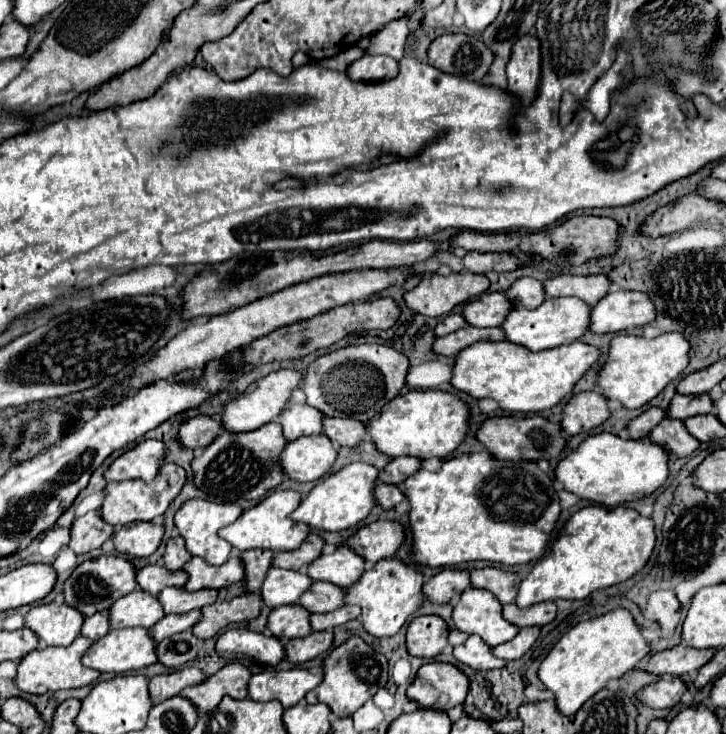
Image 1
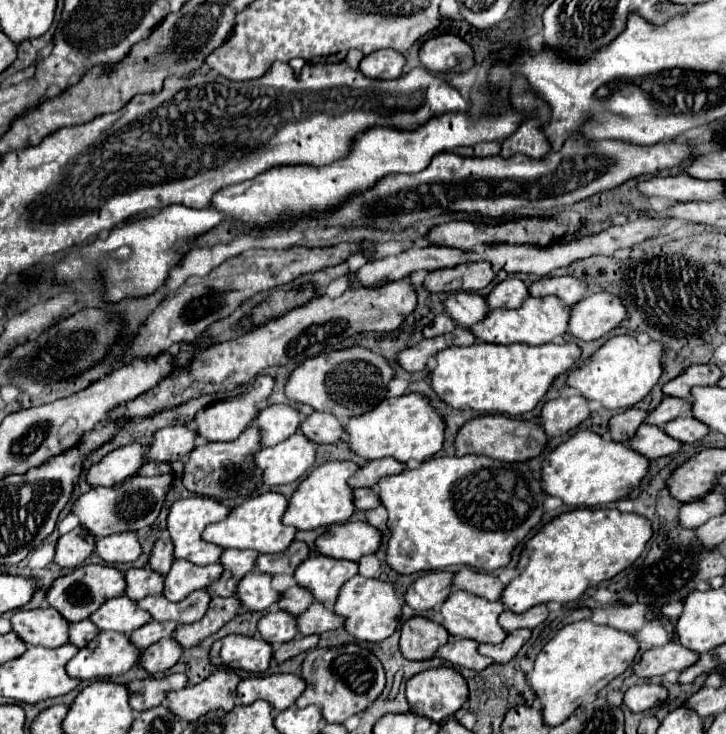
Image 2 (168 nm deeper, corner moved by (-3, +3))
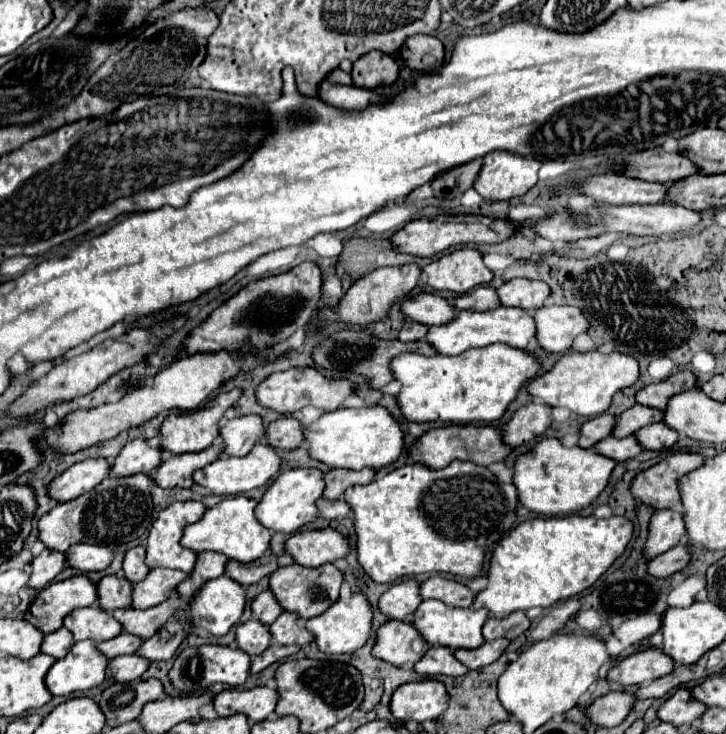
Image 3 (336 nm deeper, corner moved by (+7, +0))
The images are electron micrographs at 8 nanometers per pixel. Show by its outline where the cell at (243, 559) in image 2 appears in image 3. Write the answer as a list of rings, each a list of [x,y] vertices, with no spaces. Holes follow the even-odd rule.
[[[200,552],[196,558],[194,570],[188,574],[188,578],[184,582],[180,582],[176,586],[176,592],[184,598],[192,598],[196,594],[196,588],[200,588],[200,584],[204,584],[204,580],[218,578],[224,574],[226,562],[228,562],[228,558],[220,556],[218,552]]]

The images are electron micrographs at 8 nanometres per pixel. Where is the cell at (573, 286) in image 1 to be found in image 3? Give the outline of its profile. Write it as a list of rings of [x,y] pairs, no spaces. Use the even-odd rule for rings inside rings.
[[[512,278],[496,292],[502,306],[514,306],[524,310],[536,310],[550,298],[550,288],[544,282],[526,278]]]

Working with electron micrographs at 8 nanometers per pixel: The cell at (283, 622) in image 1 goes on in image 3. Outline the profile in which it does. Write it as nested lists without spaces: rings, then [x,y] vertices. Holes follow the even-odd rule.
[[[254,618],[244,624],[238,624],[236,628],[236,644],[248,656],[256,656],[258,652],[264,652],[270,646],[270,640],[272,636],[268,636],[268,626],[260,624]]]

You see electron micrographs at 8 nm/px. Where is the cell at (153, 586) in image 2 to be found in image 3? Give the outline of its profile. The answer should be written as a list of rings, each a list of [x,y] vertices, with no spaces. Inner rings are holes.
[[[104,576],[98,584],[98,606],[106,612],[112,612],[116,608],[130,608],[130,590],[132,584],[126,578],[120,576]]]

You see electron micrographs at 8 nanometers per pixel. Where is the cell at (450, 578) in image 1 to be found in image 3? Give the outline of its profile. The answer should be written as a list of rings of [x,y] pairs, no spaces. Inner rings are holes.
[[[404,580],[390,586],[378,600],[378,610],[390,620],[406,620],[418,608],[420,592],[416,580]]]

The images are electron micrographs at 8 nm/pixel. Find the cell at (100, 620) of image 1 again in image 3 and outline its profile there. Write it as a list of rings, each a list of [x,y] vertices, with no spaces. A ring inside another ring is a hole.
[[[60,628],[60,630],[44,636],[44,642],[40,646],[40,652],[58,660],[58,658],[64,658],[68,654],[68,648],[72,644],[74,644],[72,642],[72,634],[66,628]]]

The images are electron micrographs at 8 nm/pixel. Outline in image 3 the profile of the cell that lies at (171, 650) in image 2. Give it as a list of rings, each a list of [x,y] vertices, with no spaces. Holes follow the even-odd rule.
[[[136,654],[118,656],[118,658],[112,658],[108,662],[106,676],[114,678],[120,684],[126,684],[126,682],[132,682],[132,680],[138,680],[146,672],[148,664],[150,664],[148,660],[144,660],[142,656],[136,656]]]

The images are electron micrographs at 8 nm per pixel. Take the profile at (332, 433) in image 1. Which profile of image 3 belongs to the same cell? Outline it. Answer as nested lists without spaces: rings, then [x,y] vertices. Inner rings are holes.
[[[280,418],[266,426],[264,442],[276,450],[294,450],[302,446],[304,436],[300,436],[302,424],[294,418]]]

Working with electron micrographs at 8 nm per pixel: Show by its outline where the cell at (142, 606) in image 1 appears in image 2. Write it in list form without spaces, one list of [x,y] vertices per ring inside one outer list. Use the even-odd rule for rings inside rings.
[[[120,595],[116,599],[106,601],[90,619],[96,623],[100,631],[120,631],[120,633],[132,633],[138,627],[146,625],[150,621],[150,613],[144,609],[138,609],[138,603],[132,601],[128,595]]]

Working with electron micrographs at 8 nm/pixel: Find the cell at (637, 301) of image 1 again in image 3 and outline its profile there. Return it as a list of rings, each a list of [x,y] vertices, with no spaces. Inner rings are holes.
[[[542,306],[534,310],[536,340],[548,354],[562,354],[572,346],[572,340],[588,330],[588,318],[574,306]]]

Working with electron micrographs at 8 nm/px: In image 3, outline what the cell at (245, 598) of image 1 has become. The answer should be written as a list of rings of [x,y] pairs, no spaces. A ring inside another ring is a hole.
[[[180,620],[166,622],[150,640],[144,640],[144,644],[140,646],[140,650],[136,654],[144,656],[150,662],[170,660],[174,656],[174,652],[178,650],[180,642],[186,638],[184,628],[186,628],[186,624],[180,624]]]

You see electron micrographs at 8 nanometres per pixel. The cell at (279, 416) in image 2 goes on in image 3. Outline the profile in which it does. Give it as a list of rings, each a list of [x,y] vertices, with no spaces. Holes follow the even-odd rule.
[[[240,416],[228,420],[224,428],[220,428],[220,442],[224,446],[224,454],[228,456],[244,456],[252,450],[256,442],[264,438],[264,424],[258,416]]]

